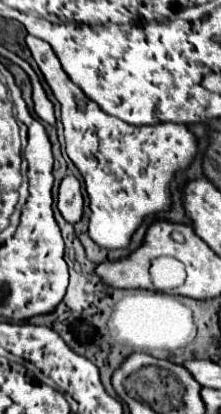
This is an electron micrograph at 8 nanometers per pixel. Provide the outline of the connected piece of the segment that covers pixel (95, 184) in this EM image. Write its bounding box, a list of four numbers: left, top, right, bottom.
[26,36,198,250]

